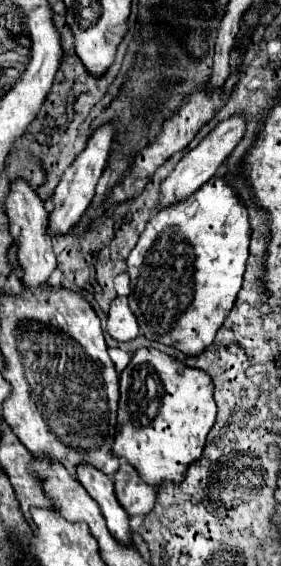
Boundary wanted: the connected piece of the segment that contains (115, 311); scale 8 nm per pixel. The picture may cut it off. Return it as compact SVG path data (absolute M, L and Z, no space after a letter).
M118 296L110 306L108 334L118 342L128 342L138 336L138 322L136 316L130 312L126 296Z

